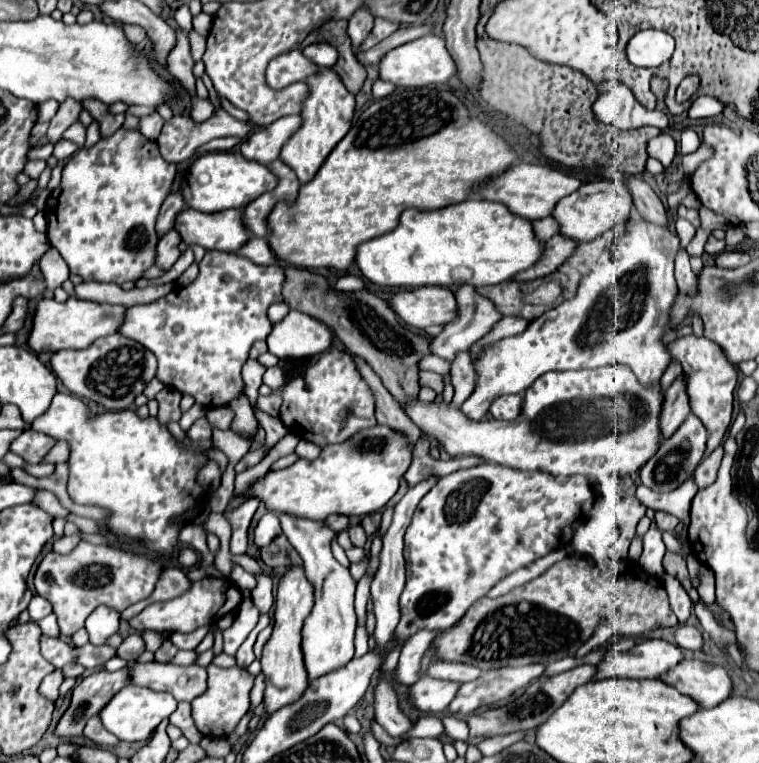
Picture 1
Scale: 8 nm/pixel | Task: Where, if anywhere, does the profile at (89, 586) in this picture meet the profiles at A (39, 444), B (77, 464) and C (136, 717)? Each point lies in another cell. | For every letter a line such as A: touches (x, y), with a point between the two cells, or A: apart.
A: apart
B: touches (159, 557)
C: apart

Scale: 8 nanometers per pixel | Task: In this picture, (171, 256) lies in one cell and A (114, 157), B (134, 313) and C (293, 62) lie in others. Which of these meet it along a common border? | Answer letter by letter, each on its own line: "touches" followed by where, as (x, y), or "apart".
A: touches (155, 251)
B: apart
C: apart

